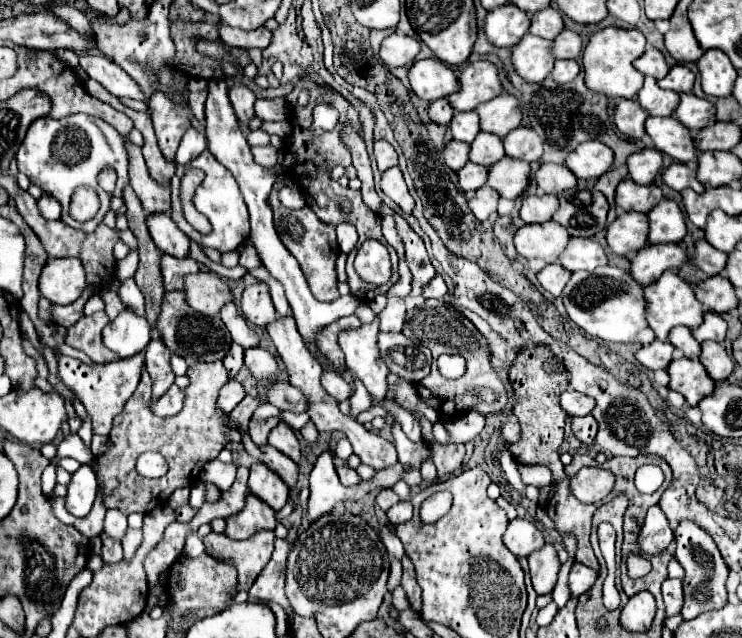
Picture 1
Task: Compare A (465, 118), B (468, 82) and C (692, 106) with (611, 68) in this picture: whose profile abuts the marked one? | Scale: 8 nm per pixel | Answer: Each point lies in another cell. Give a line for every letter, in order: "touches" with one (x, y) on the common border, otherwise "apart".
A: apart
B: apart
C: apart

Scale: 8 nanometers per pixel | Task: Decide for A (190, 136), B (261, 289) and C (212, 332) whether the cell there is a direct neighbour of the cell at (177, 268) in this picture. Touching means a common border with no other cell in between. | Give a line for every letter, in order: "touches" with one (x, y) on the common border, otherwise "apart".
A: apart
B: apart
C: touches (173, 290)

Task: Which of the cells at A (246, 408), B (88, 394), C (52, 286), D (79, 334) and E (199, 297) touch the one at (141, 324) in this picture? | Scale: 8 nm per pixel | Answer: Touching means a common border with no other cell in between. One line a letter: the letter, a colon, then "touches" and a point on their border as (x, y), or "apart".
A: apart
B: touches (126, 357)
C: apart
D: touches (104, 344)
E: apart

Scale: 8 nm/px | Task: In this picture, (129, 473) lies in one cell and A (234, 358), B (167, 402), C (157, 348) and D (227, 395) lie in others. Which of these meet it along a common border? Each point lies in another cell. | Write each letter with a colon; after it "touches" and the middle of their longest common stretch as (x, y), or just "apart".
A: touches (226, 369)
B: touches (169, 415)
C: touches (150, 379)
D: touches (216, 397)

